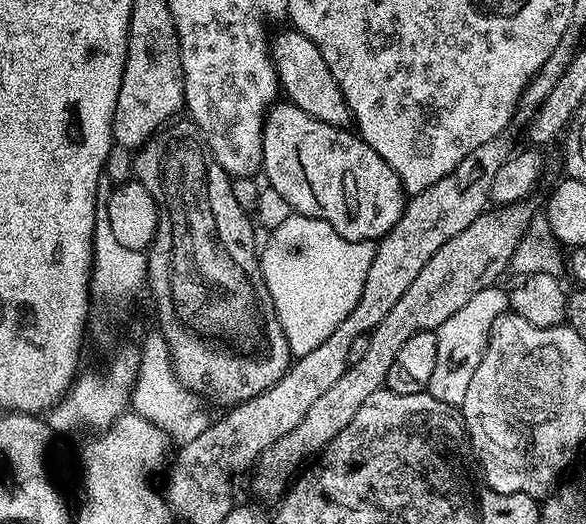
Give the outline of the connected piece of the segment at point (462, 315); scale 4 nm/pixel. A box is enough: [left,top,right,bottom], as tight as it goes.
[428,284,509,407]

